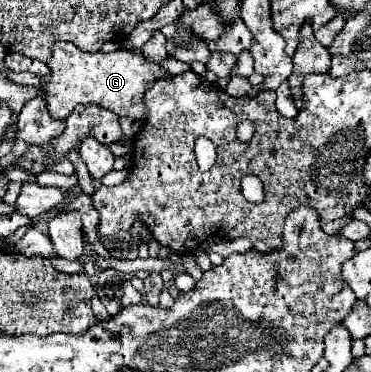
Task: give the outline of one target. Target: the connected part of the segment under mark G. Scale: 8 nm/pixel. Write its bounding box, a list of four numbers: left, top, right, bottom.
[41,41,171,119]

